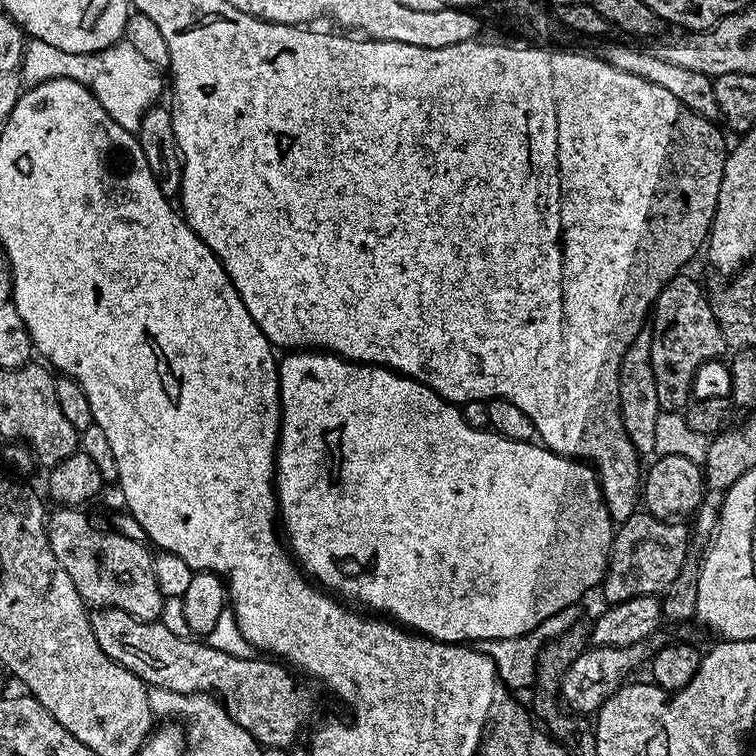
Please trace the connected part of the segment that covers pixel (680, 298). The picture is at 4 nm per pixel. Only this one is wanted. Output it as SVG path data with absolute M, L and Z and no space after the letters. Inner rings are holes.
M681 274L674 277L673 280L669 280L668 285L661 290L658 294L658 298L654 301L650 309L650 331L652 333L652 341L650 342L650 366L654 366L654 382L658 386L658 402L660 403L661 409L665 412L680 412L687 408L690 403L690 393L692 391L692 379L695 378L695 372L706 363L708 360L715 360L717 358L723 357L723 352L726 352L726 345L724 342L724 335L720 329L720 321L718 319L717 309L714 307L712 309L712 304L708 301L708 296L706 293L700 289L700 284L696 280L691 280L688 274Z

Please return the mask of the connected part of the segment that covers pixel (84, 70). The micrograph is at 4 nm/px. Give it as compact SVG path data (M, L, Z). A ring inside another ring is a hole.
M29 39L24 50L24 61L20 64L21 77L29 81L39 82L53 80L55 76L65 76L85 84L90 91L102 102L102 110L118 122L126 131L139 133L142 114L157 103L160 91L165 91L166 80L162 77L161 69L154 66L134 50L127 42L112 44L101 52L90 54L66 54L66 50L58 50L58 46L50 46L41 40Z

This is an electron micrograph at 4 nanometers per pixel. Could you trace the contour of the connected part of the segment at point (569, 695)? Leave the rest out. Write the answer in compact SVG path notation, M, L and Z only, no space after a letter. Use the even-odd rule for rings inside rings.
M653 634L648 637L646 643L631 644L630 646L589 646L583 654L574 658L574 666L566 670L566 674L560 680L560 696L563 703L576 714L595 714L618 691L620 685L629 679L628 676L640 663L649 659L650 653L657 652L664 647L665 637Z

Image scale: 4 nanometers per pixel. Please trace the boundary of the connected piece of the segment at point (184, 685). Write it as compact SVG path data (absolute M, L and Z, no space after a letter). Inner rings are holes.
M117 608L93 611L90 619L98 646L114 662L161 692L219 694L237 722L264 748L291 749L316 712L313 685L295 680L293 669L279 659L234 658L214 650L203 639L179 637L161 622L145 622Z

